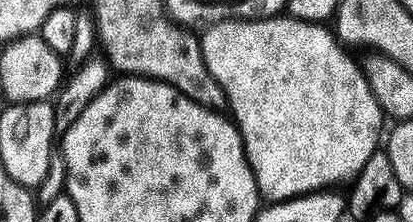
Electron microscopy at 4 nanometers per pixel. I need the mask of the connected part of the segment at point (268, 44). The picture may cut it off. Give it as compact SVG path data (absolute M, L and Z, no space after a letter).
M278 17L276 19L259 19L256 21L228 21L215 24L200 36L203 57L207 61L207 69L211 69L211 77L223 85L223 93L229 98L229 111L241 132L241 139L245 142L245 152L249 158L251 169L255 173L257 187L261 190L262 200L274 203L288 203L290 199L302 199L304 195L314 195L317 191L328 191L340 188L340 183L352 184L354 179L363 173L363 165L371 161L373 155L378 154L383 143L383 132L386 130L387 116L382 111L379 101L375 101L375 93L371 93L371 85L367 81L360 62L352 59L340 39L328 26L319 23L304 23L292 17Z

